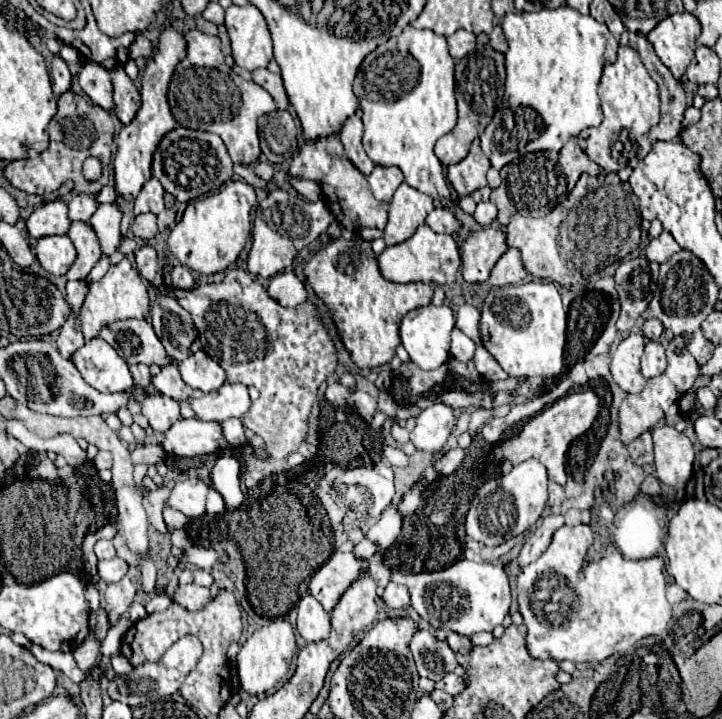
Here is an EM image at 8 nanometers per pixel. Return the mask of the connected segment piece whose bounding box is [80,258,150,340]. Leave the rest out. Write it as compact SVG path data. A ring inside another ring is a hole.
M122 258L118 264L110 266L106 276L98 282L90 284L88 296L84 300L84 306L80 310L80 320L82 320L82 332L84 338L90 340L98 336L98 332L116 322L116 320L126 320L126 318L148 318L150 316L150 302L148 302L148 288L144 280L140 278L138 270L130 264L128 258Z

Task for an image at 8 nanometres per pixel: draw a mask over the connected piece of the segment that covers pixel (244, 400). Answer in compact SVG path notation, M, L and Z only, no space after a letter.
M224 384L202 398L188 398L188 404L196 418L224 422L228 418L244 418L250 408L250 396L244 384Z

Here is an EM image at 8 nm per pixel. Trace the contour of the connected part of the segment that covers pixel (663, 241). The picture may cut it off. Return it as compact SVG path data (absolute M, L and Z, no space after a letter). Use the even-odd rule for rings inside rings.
M664 230L658 238L654 238L654 240L648 244L648 248L644 250L644 254L646 254L646 258L648 258L650 262L662 264L662 262L666 262L672 254L676 254L676 252L680 252L680 250L682 250L682 248L680 248L678 242L672 238L672 234Z

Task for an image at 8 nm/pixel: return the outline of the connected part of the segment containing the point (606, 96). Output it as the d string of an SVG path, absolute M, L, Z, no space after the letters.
M630 46L618 48L618 60L606 64L600 80L600 100L604 110L604 120L598 128L586 128L578 136L580 148L586 156L596 162L606 172L618 172L628 164L630 148L634 144L632 128L640 128L640 156L648 146L648 132L660 122L660 98L658 84L646 72L638 52Z

